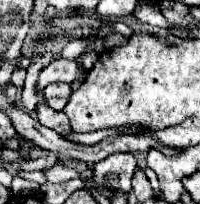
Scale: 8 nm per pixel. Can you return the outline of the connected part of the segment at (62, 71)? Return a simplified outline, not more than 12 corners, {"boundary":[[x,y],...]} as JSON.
{"boundary":[[74,60],[50,62],[38,78],[36,92],[50,82],[70,82],[78,72]]}

